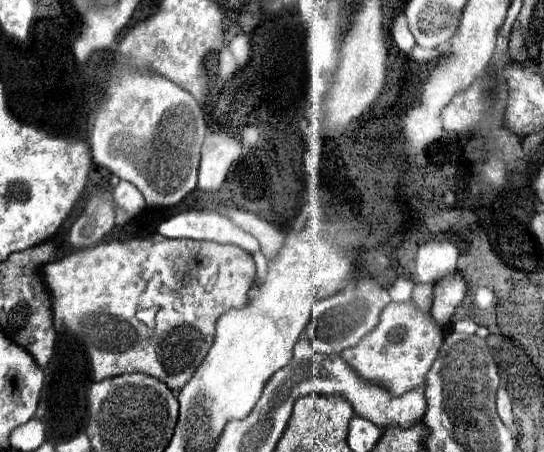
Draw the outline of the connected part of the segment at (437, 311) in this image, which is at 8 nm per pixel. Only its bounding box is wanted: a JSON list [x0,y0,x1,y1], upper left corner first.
[432,275,466,323]

